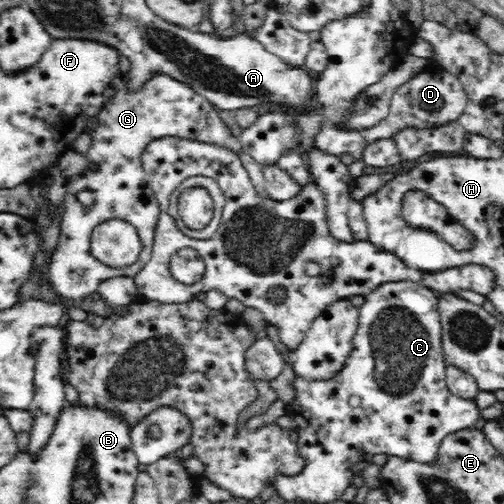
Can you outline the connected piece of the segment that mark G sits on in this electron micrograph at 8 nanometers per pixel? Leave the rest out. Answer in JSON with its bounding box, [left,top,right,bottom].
[48,74,243,307]

